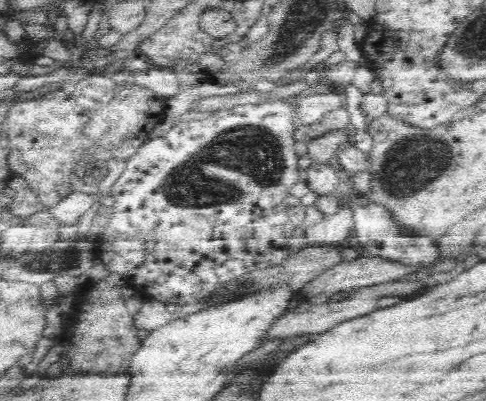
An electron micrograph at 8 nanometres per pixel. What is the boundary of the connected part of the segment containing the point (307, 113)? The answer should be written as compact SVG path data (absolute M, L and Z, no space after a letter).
M334 91L307 95L295 108L297 121L303 124L317 122L321 116L342 104L341 94Z

